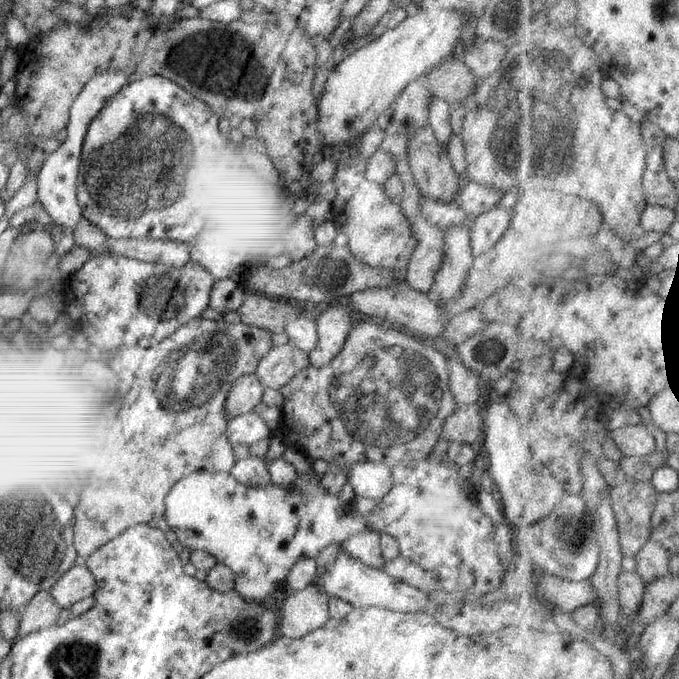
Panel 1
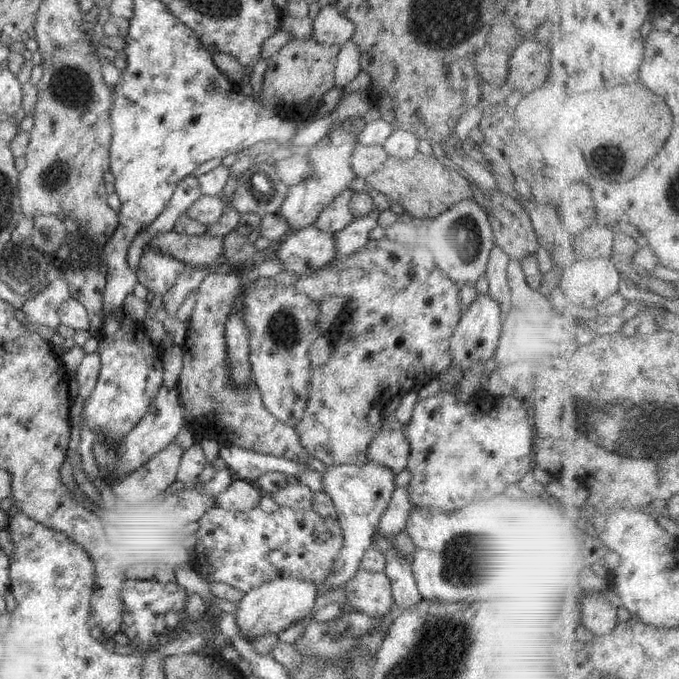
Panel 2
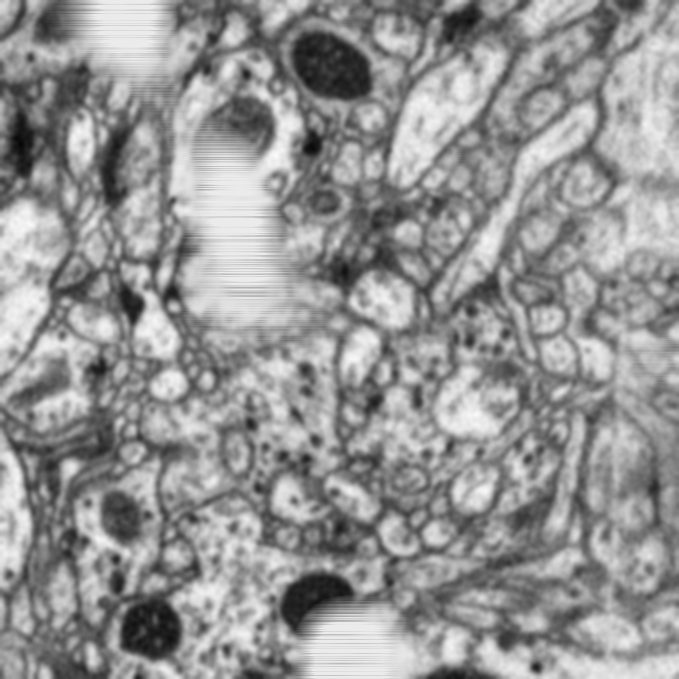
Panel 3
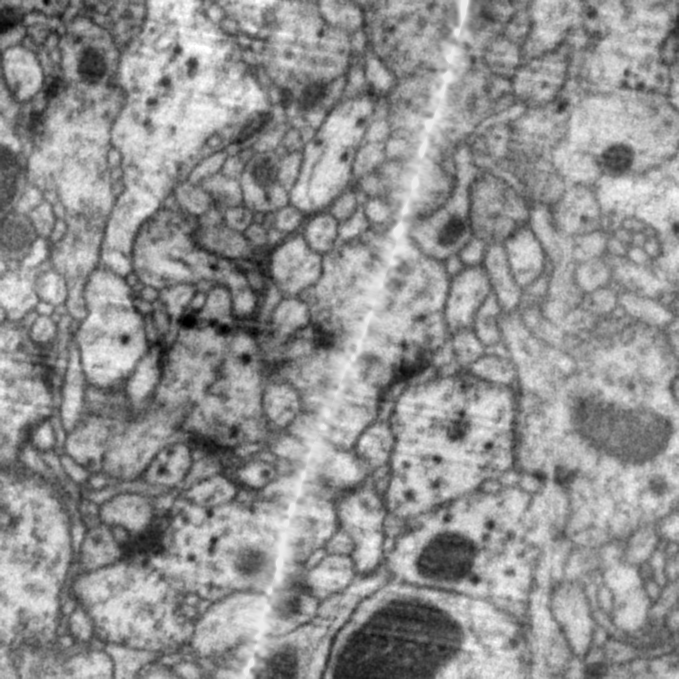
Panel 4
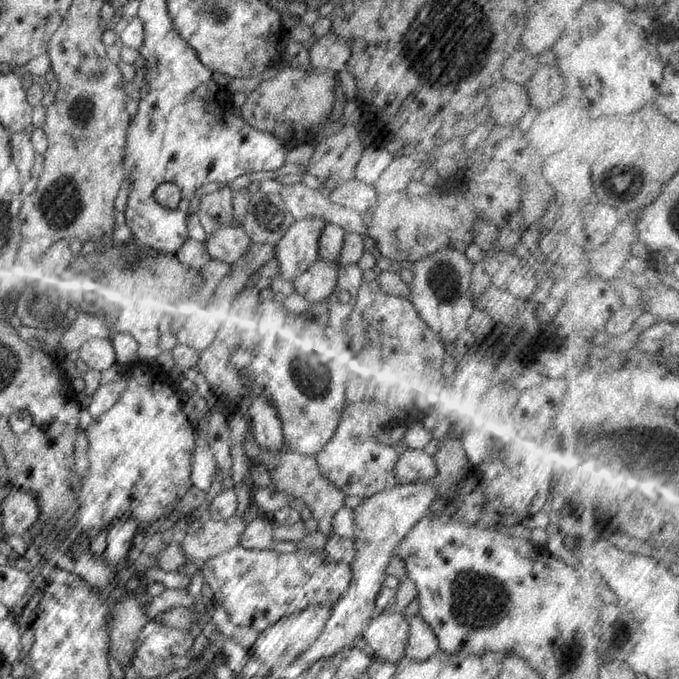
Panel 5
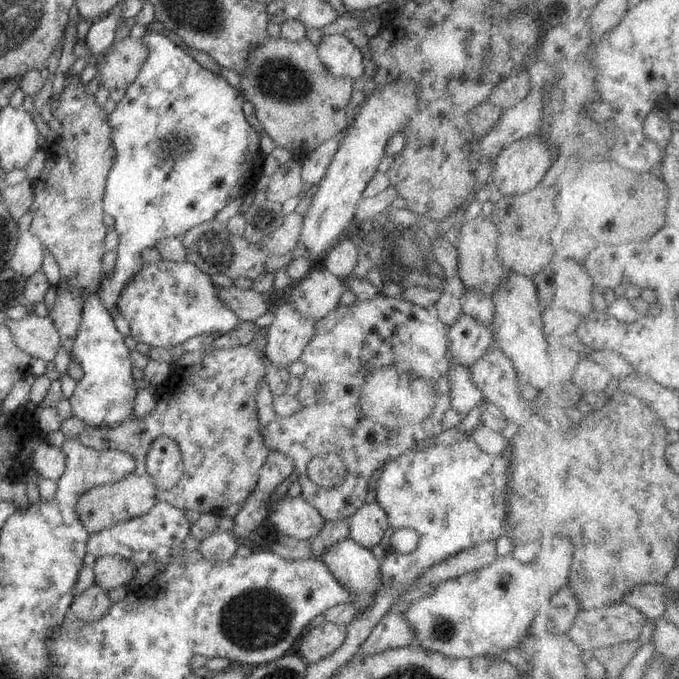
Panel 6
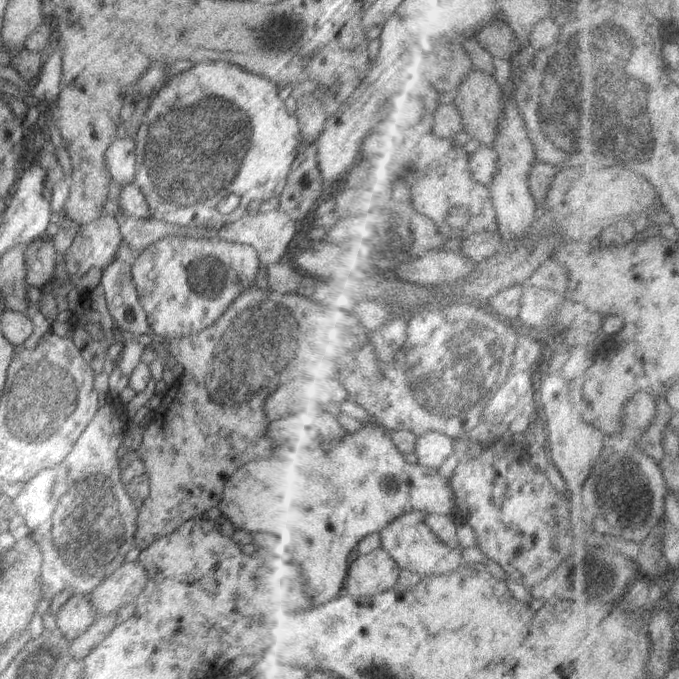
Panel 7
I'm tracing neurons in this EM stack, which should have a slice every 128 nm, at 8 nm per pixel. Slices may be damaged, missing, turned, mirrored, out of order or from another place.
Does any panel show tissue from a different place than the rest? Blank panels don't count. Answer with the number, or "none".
none

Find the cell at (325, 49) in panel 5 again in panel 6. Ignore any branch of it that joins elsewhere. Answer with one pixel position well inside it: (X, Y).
(344, 60)

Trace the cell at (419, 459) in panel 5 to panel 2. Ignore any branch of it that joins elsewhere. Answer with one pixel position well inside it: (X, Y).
(391, 449)

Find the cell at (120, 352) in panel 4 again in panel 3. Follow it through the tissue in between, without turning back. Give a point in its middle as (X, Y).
(153, 335)

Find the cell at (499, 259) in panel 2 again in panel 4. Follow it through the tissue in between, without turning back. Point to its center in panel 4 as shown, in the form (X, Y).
(486, 327)

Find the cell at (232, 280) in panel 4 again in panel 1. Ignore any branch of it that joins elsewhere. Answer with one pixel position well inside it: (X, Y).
(116, 302)

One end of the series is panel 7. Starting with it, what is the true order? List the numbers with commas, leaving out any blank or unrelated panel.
7, 1, 3, 6, 4, 2, 5

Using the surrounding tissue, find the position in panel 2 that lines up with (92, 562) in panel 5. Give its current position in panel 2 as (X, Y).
(73, 524)

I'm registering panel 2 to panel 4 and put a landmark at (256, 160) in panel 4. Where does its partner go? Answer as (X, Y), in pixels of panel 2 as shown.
(254, 169)

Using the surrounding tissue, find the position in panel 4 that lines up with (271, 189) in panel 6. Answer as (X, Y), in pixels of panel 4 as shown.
(275, 133)

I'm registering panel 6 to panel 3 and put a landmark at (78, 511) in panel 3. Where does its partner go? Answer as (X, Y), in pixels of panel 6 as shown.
(3, 526)

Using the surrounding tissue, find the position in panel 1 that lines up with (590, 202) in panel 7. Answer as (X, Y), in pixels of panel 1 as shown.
(530, 236)

